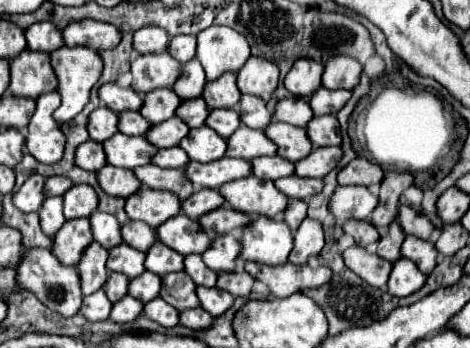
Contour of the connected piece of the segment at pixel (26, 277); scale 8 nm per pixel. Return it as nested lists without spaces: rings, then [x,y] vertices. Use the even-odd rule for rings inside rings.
[[[32,248],[26,250],[22,264],[16,268],[18,272],[18,282],[30,290],[32,294],[36,294],[36,298],[56,310],[62,316],[74,316],[80,312],[82,306],[82,290],[80,290],[80,282],[78,282],[78,270],[70,268],[70,266],[62,266],[58,262],[58,258],[54,258],[54,254],[50,250],[44,248]]]

